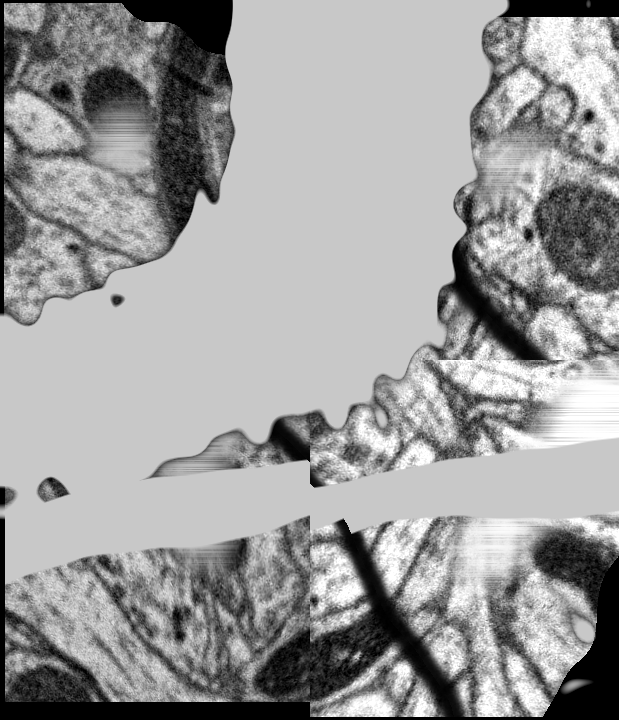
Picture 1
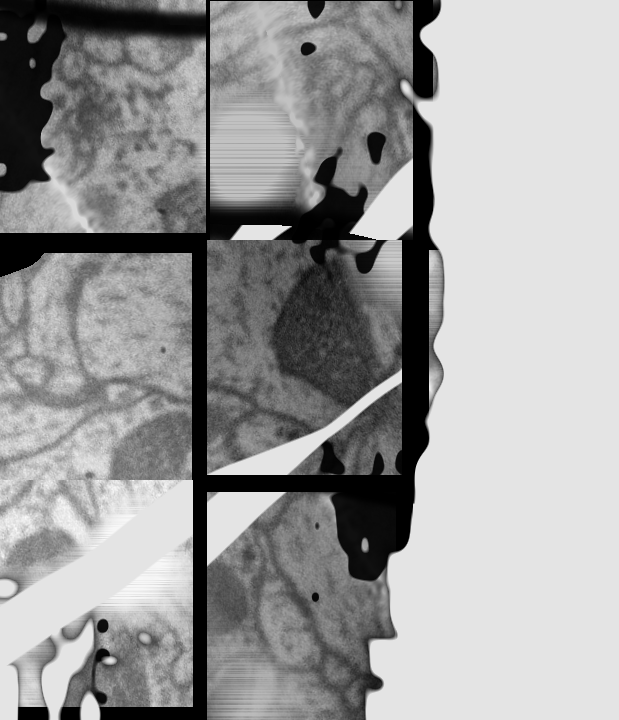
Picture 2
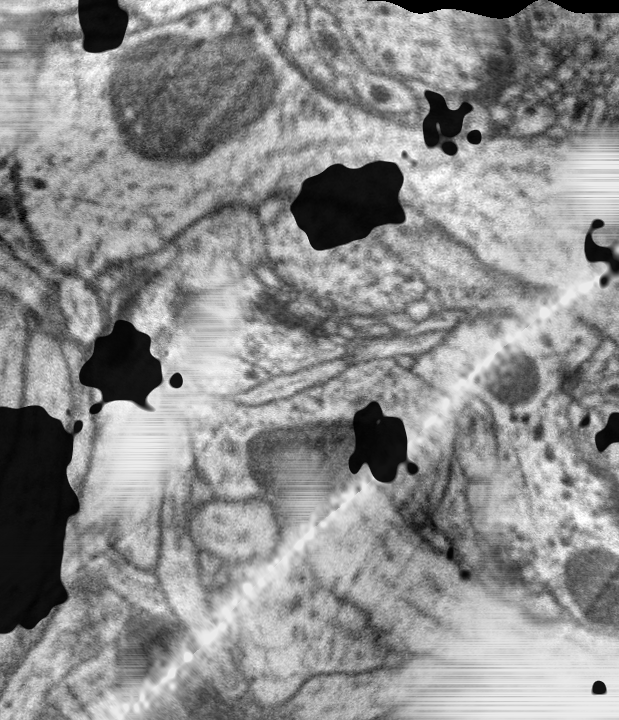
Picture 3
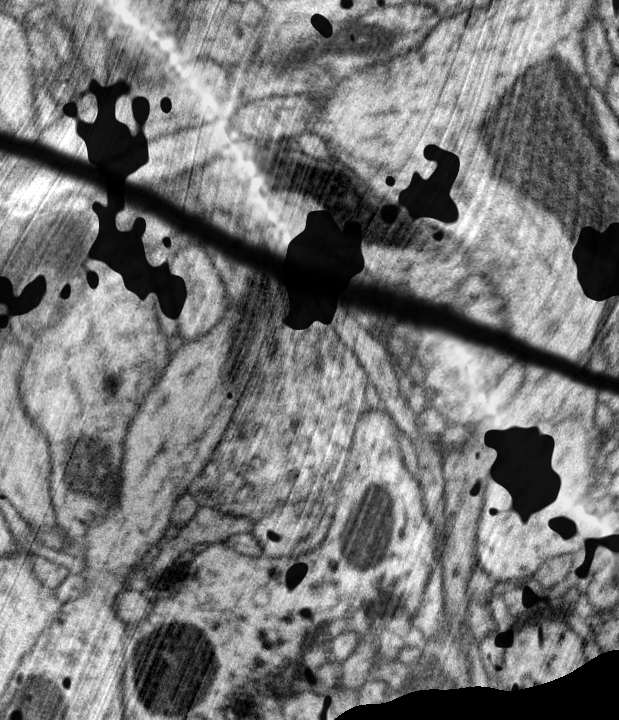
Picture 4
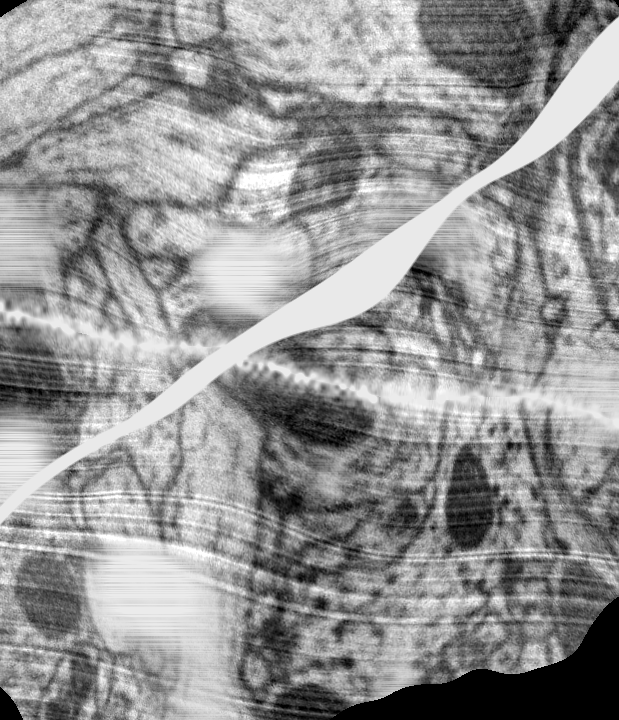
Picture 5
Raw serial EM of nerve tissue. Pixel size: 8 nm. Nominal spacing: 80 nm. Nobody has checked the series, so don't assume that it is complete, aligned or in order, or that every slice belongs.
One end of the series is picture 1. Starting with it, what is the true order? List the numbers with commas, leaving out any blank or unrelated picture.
1, 4, 3, 5, 2

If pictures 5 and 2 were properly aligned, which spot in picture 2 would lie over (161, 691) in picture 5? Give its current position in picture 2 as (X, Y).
(354, 699)

